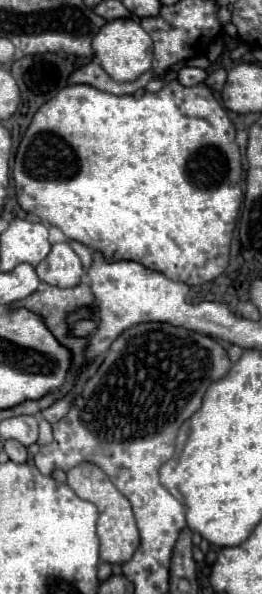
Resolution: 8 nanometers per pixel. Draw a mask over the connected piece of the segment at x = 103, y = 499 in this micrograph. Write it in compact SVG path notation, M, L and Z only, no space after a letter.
M81 463L67 471L67 485L81 497L97 505L99 509L99 521L97 521L97 535L101 541L99 557L101 561L113 565L113 563L125 563L133 557L135 549L139 547L139 531L135 525L135 517L131 511L129 501L115 489L115 485L109 481L109 477L95 467L93 463Z

